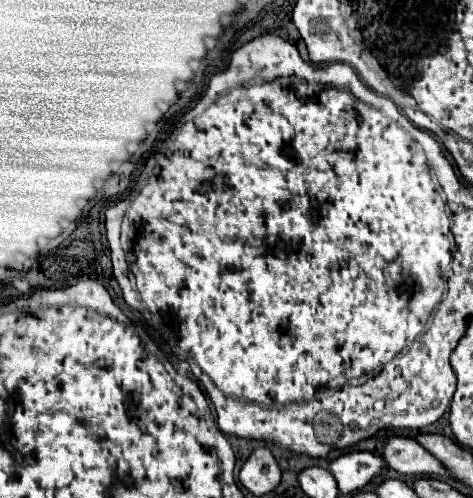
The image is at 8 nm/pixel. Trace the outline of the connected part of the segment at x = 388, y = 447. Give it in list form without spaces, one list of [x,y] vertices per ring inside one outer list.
[[[389,436],[383,442],[383,460],[389,468],[407,476],[443,476],[453,478],[441,462],[437,462],[429,452],[425,452],[413,438]]]

